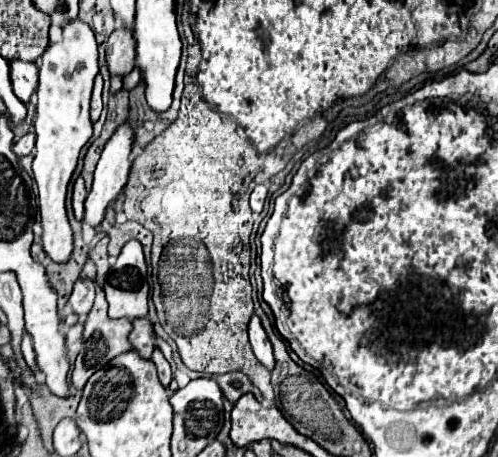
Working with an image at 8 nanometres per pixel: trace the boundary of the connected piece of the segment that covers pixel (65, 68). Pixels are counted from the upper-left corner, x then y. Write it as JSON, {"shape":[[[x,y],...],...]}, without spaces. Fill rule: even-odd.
{"shape":[[[72,21],[64,27],[60,43],[50,45],[40,57],[40,83],[38,83],[38,119],[36,127],[36,149],[34,149],[34,181],[40,189],[40,217],[42,217],[42,247],[54,263],[68,263],[74,243],[72,227],[66,217],[66,187],[76,169],[80,149],[92,137],[90,121],[90,93],[94,77],[98,75],[98,45],[94,31],[82,23]]]}

